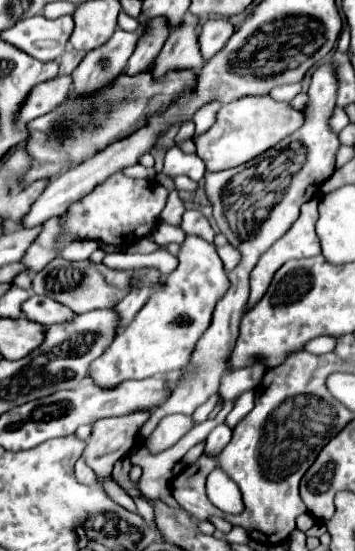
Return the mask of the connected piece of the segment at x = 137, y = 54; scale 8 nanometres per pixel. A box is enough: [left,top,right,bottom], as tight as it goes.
[126,17,168,75]

